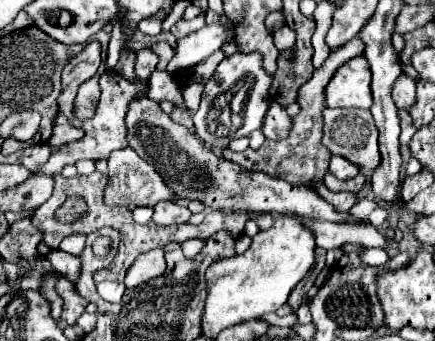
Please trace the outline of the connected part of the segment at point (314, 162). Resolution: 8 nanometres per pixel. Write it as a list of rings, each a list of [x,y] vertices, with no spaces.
[[[354,37],[344,47],[332,51],[330,57],[324,61],[324,65],[314,71],[312,79],[300,87],[300,91],[298,91],[298,103],[300,103],[302,111],[300,111],[300,115],[296,115],[292,119],[294,125],[292,125],[292,131],[290,131],[288,139],[282,139],[282,141],[266,141],[256,151],[246,149],[242,153],[232,153],[230,149],[224,149],[224,159],[234,161],[234,163],[238,163],[242,167],[248,167],[248,169],[254,169],[254,171],[264,171],[268,175],[286,179],[290,183],[312,185],[314,181],[322,179],[324,173],[326,173],[326,169],[328,169],[330,157],[332,157],[330,149],[322,145],[322,135],[324,135],[324,117],[322,117],[322,111],[326,109],[326,101],[324,101],[326,85],[332,79],[332,75],[338,71],[338,67],[342,67],[348,59],[354,59],[354,57],[358,57],[362,53],[364,53],[364,41],[360,37]]]

